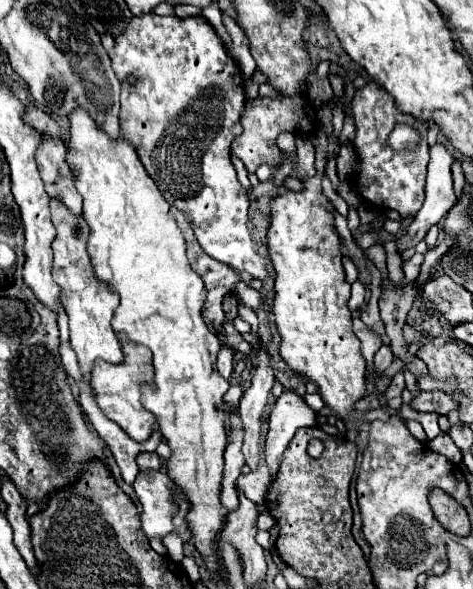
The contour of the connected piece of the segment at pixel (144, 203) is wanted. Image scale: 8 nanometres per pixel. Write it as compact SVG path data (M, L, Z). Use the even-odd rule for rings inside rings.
M85 107L73 109L69 115L69 123L71 123L71 137L69 137L67 163L75 175L77 191L83 197L83 219L91 229L87 251L95 275L111 283L121 297L121 303L113 317L115 333L123 333L133 343L149 347L153 353L155 389L149 389L147 385L143 387L143 405L147 411L157 415L159 429L173 451L167 467L169 477L177 481L177 485L181 485L181 489L193 503L193 511L189 511L187 523L195 535L195 547L201 551L201 557L209 567L209 571L217 573L219 571L215 555L217 543L213 539L227 515L225 507L221 507L219 501L219 489L223 475L223 451L227 447L227 431L225 431L227 415L223 411L223 395L229 389L229 381L217 375L215 359L221 349L221 341L209 329L201 313L207 289L203 279L191 269L185 255L187 241L175 217L169 213L169 203L163 199L161 191L141 165L135 145L129 143L123 135L113 139L105 131L101 131L97 121L89 115Z

